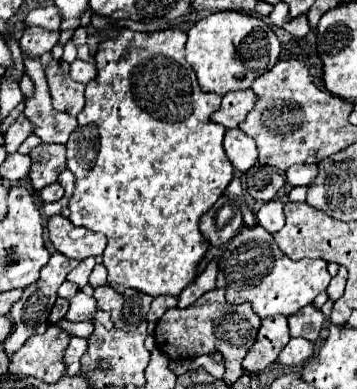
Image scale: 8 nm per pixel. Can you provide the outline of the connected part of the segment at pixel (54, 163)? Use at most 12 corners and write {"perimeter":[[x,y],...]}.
{"perimeter":[[40,144],[30,152],[34,190],[66,170],[64,144]]}

